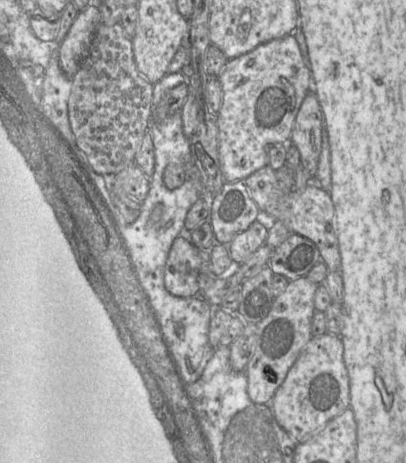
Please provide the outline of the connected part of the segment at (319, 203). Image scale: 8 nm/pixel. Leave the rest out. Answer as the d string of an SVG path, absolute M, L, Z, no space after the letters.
M268 165L249 175L243 182L259 210L269 220L280 221L291 234L299 234L312 241L328 272L340 272L341 257L335 231L334 205L329 192L321 187L307 185L303 190L284 194L277 189L275 170Z

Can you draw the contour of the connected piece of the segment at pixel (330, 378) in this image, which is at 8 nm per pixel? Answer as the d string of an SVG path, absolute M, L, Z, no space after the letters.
M328 332L312 337L277 388L270 406L274 417L298 443L320 432L326 424L350 407L350 384L344 364L344 346L338 335Z

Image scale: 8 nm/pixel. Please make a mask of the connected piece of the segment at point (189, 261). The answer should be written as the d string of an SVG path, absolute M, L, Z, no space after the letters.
M176 237L165 264L166 289L177 297L196 297L201 293L199 274L199 249L184 237Z

